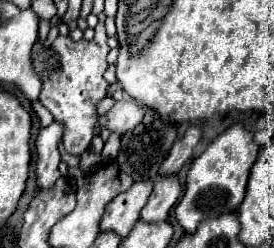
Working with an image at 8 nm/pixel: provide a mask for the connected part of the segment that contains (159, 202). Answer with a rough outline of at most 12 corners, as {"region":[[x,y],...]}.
{"region":[[175,176],[157,178],[143,222],[167,220],[181,194]]}

